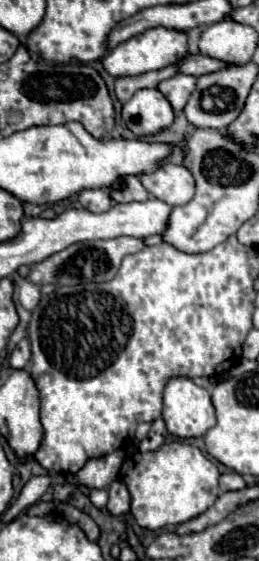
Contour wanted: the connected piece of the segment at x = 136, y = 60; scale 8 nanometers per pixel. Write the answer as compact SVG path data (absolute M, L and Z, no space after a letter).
M150 28L138 36L132 36L130 40L122 42L120 46L112 48L106 58L104 58L104 68L112 74L112 76L136 76L140 72L148 72L148 70L160 70L164 66L176 64L178 60L182 60L188 54L188 34L180 32L180 30L172 30L172 28Z

